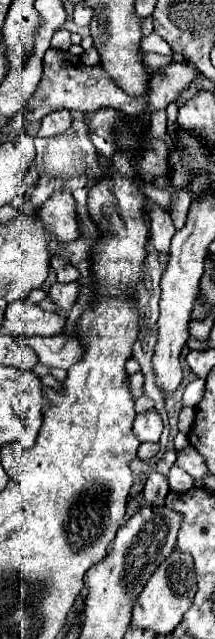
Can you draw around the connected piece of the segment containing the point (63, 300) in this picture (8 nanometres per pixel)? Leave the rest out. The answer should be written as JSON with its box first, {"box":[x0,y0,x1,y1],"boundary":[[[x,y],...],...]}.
{"box":[48,282,80,312],"boundary":[[[56,282],[56,284],[52,284],[52,288],[48,292],[48,298],[52,302],[56,302],[62,312],[68,312],[74,306],[74,302],[76,302],[78,290],[80,290],[80,284],[78,282],[70,282],[70,284]]]}

